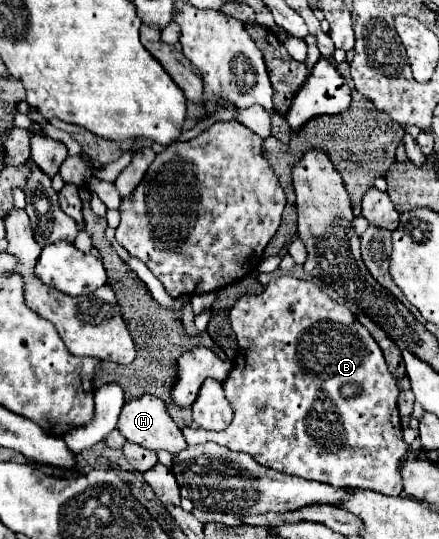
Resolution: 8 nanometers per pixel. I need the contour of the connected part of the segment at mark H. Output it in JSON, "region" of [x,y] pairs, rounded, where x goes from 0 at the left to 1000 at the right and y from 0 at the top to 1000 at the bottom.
{"region":[[[323,733],[323,737],[305,737],[305,740],[292,740],[278,755],[278,766],[273,766],[273,777],[269,777],[269,788],[264,796],[301,822],[314,822],[342,837],[383,837],[392,844],[410,840],[410,833],[424,829],[424,818],[419,811],[410,811],[410,796],[405,788],[387,777],[383,763],[378,763],[378,751],[369,740],[360,737],[346,737],[346,733]]]}

